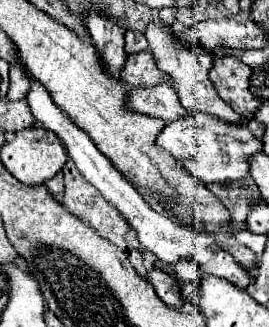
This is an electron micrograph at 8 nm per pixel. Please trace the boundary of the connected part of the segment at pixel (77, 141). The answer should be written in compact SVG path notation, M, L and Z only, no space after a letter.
M24 69L26 77L30 79L30 89L28 89L28 95L26 95L26 101L30 105L30 111L34 115L34 119L46 127L46 129L52 129L60 139L62 143L66 145L68 149L68 155L74 159L78 171L86 177L86 181L90 181L102 195L104 199L116 207L116 211L128 221L128 225L136 231L138 235L138 241L148 249L152 251L162 263L174 267L178 261L182 259L192 259L196 261L200 273L206 273L206 275L214 275L214 277L220 277L220 279L226 279L228 283L232 283L234 287L238 289L246 289L250 285L250 273L244 273L244 269L238 269L236 261L232 261L232 255L230 253L224 253L224 249L212 245L212 241L208 241L208 237L204 235L198 235L194 229L190 231L186 225L178 225L176 221L172 221L168 215L164 213L158 213L154 211L146 201L144 197L128 183L124 181L124 177L120 177L120 173L116 173L116 169L112 169L112 163L96 149L96 145L92 143L92 139L80 129L76 127L70 117L58 109L58 105L52 101L48 89L36 81L26 69Z

